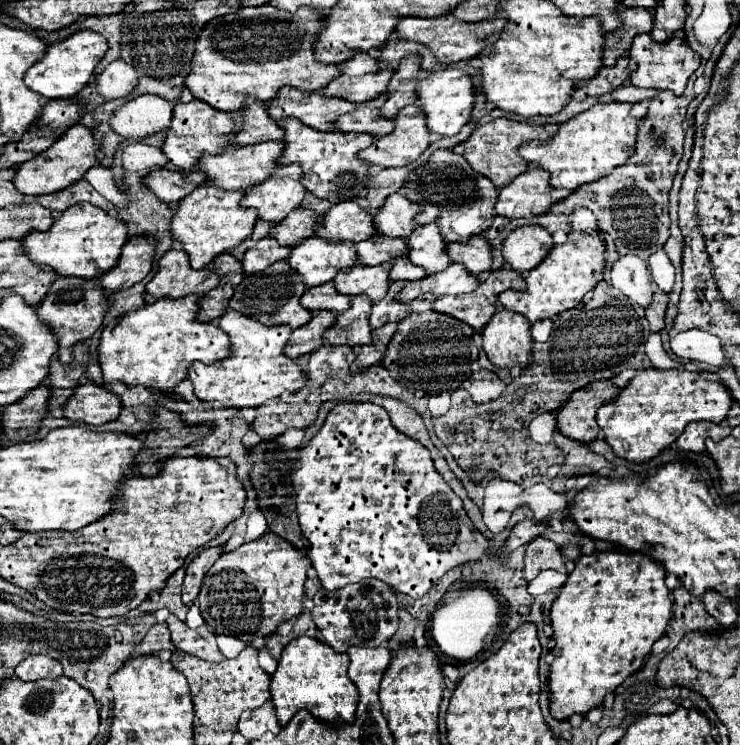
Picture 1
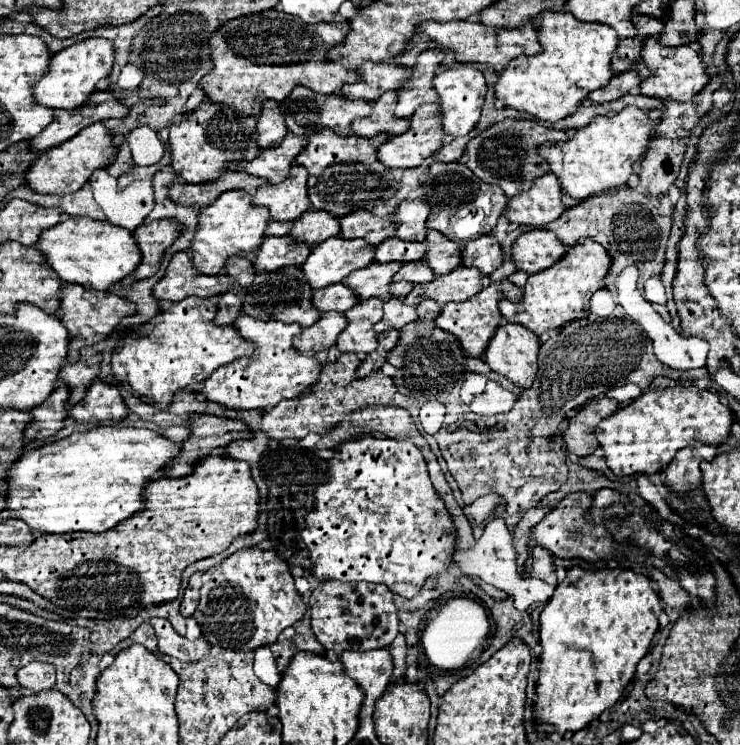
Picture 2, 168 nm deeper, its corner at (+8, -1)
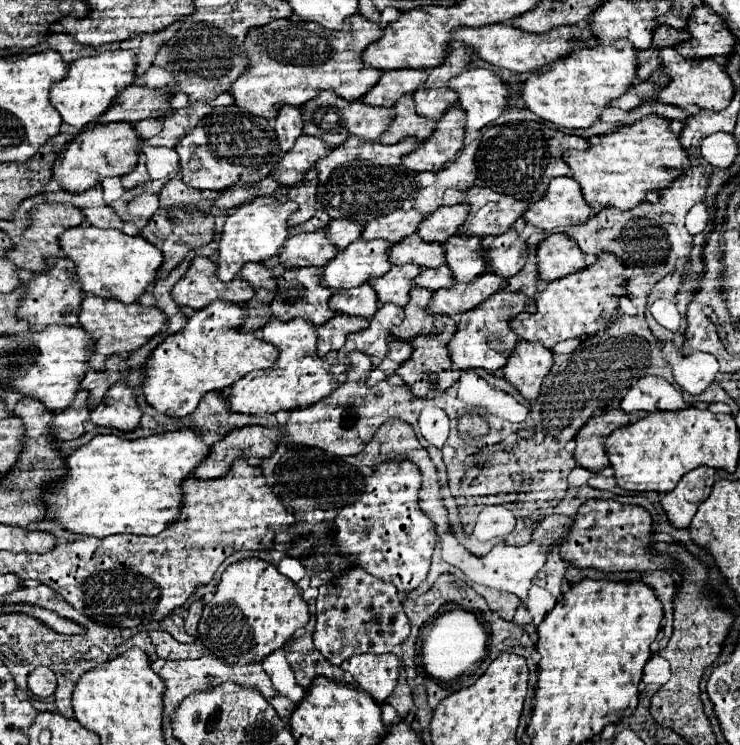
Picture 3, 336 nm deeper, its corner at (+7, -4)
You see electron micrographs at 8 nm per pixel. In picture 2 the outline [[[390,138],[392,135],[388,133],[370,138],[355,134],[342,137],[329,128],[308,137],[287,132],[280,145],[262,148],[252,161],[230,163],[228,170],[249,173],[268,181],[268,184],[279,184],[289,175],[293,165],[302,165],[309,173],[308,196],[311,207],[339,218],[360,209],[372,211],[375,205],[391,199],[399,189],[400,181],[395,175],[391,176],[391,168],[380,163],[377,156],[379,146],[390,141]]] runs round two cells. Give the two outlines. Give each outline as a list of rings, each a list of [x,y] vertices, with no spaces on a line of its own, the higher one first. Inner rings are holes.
[[[331,129],[307,137],[302,153],[297,154],[296,164],[307,168],[308,196],[313,209],[331,213],[339,218],[360,209],[372,211],[379,202],[386,202],[399,189],[400,181],[391,176],[391,168],[380,163],[377,156],[379,146],[390,141],[392,135],[381,133],[365,138],[355,134],[348,137],[337,135]]]
[[[287,132],[280,145],[262,148],[252,161],[230,163],[228,170],[249,173],[260,177],[268,184],[279,184],[289,175],[296,164],[297,154],[302,153],[307,144],[307,137]]]

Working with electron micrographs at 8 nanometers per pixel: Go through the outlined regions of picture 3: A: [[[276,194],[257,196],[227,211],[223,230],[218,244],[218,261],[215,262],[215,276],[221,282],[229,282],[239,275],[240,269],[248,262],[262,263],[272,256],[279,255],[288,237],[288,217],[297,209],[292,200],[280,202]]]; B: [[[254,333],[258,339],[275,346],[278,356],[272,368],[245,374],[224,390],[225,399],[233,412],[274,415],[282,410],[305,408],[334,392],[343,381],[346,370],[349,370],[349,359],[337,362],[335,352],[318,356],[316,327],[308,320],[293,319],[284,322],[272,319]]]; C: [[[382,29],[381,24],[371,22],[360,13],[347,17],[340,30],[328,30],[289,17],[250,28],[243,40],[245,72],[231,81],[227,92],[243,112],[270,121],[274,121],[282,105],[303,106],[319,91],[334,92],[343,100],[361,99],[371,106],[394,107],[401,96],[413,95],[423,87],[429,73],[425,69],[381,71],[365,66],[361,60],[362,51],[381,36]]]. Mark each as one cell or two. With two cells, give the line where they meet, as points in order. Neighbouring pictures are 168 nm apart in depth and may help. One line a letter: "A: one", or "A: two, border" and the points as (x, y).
A: one
B: one
C: two, border (382, 71), (379, 78), (361, 98)

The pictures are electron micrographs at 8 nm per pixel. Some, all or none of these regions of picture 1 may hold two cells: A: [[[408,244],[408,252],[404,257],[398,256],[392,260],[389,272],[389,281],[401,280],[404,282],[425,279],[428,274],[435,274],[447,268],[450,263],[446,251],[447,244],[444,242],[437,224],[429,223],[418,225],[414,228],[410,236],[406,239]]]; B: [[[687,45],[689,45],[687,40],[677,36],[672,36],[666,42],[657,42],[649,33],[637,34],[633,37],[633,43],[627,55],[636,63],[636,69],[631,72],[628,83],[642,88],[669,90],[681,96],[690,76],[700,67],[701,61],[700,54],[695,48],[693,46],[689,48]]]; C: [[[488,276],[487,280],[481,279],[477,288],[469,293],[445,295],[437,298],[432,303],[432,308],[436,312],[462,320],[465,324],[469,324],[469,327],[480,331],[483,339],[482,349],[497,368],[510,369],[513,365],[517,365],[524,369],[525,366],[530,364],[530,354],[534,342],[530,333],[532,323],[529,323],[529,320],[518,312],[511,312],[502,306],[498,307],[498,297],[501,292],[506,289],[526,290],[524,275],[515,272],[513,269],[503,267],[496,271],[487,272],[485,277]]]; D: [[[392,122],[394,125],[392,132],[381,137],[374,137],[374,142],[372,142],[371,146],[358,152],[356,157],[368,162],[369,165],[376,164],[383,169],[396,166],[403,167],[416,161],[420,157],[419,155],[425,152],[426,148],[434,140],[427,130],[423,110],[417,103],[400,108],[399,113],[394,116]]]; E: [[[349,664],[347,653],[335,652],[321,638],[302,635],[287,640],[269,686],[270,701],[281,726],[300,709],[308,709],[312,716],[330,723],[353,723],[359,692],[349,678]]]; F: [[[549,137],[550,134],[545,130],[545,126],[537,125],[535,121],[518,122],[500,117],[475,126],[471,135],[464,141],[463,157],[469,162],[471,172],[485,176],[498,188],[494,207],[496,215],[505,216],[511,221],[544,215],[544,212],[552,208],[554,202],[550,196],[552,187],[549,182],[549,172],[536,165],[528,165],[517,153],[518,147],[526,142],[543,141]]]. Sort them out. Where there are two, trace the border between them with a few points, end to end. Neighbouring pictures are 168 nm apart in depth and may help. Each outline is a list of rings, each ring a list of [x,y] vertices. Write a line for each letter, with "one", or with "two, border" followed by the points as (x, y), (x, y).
A: two, border (403, 257), (406, 257), (413, 264), (422, 267), (428, 273)
B: one
C: two, border (498, 307), (489, 319), (480, 331)
D: one
E: one
F: two, border (528, 165), (525, 171), (522, 171), (509, 183), (498, 189)

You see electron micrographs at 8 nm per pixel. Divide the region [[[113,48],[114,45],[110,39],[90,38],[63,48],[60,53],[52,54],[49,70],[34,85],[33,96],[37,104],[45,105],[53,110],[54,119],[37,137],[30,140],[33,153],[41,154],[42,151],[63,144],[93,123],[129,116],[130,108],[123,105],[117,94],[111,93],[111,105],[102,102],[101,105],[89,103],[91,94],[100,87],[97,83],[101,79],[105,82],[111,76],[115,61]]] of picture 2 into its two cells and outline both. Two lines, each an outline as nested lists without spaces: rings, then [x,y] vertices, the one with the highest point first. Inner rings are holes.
[[[90,38],[63,48],[60,53],[52,54],[49,70],[33,87],[34,101],[54,109],[78,109],[89,103],[91,94],[99,89],[101,79],[107,81],[111,76],[115,61],[114,45],[110,39]]]
[[[111,93],[111,105],[101,102],[101,105],[87,103],[78,109],[54,109],[53,122],[37,137],[30,140],[32,151],[41,154],[42,151],[63,144],[93,123],[104,122],[111,118],[124,118],[129,116],[129,113],[130,108],[123,105],[119,96],[113,93]]]

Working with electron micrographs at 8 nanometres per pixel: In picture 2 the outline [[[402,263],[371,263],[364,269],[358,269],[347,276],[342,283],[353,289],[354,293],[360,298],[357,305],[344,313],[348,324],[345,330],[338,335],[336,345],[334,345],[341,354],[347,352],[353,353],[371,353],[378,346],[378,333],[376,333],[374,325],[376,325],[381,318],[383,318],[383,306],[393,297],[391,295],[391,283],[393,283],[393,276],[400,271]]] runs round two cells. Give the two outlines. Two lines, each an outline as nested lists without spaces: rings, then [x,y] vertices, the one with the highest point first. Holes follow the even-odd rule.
[[[371,263],[364,269],[358,269],[347,276],[342,283],[353,289],[360,300],[379,298],[389,301],[393,276],[400,271],[402,263]]]
[[[379,298],[358,300],[357,305],[344,313],[348,324],[338,335],[336,345],[341,354],[371,353],[378,346],[378,333],[374,325],[383,318],[386,301]]]

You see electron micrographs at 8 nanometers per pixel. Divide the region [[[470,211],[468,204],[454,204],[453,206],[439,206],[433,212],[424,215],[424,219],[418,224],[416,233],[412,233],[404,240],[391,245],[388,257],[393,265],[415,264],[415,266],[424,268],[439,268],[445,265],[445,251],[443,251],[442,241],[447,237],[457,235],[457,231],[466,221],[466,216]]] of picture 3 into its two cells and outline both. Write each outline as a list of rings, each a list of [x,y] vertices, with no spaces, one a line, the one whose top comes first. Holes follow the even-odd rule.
[[[465,203],[439,206],[433,212],[424,215],[415,234],[424,242],[442,243],[447,240],[447,237],[457,235],[463,221],[466,221],[469,211],[470,206]]]
[[[415,233],[391,245],[388,257],[393,265],[415,264],[421,269],[445,265],[442,243],[424,242]]]

